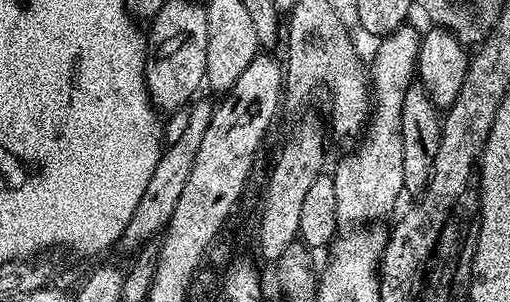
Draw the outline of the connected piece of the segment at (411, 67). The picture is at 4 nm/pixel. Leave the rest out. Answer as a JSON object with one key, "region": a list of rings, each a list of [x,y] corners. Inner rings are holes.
{"region":[[[412,24],[400,25],[395,32],[376,42],[373,66],[367,69],[371,82],[371,112],[364,127],[363,136],[357,142],[357,150],[345,157],[331,170],[335,183],[335,207],[337,220],[345,227],[361,227],[366,223],[377,223],[397,205],[397,196],[404,190],[402,168],[402,132],[400,111],[403,97],[409,85],[414,84],[417,72],[417,52],[421,37],[412,29]]]}

